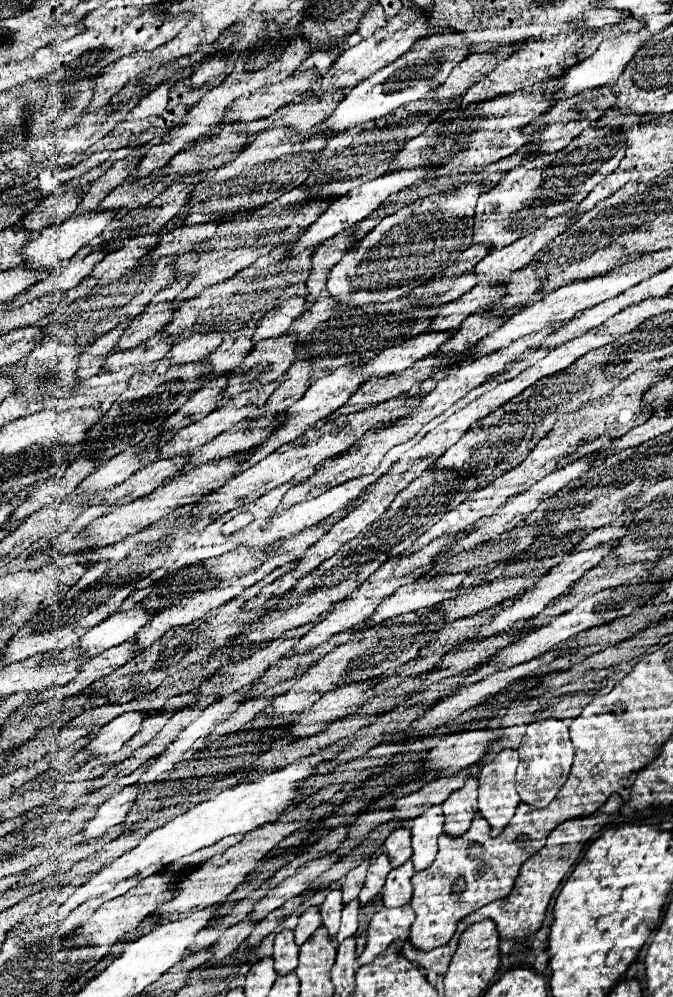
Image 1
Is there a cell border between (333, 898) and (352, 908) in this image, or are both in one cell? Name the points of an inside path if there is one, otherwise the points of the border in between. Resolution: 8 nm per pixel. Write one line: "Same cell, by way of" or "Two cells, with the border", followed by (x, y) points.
Two cells, with the border (335, 939), (335, 936), (337, 935), (337, 932), (340, 928), (340, 919), (342, 916), (344, 904)

